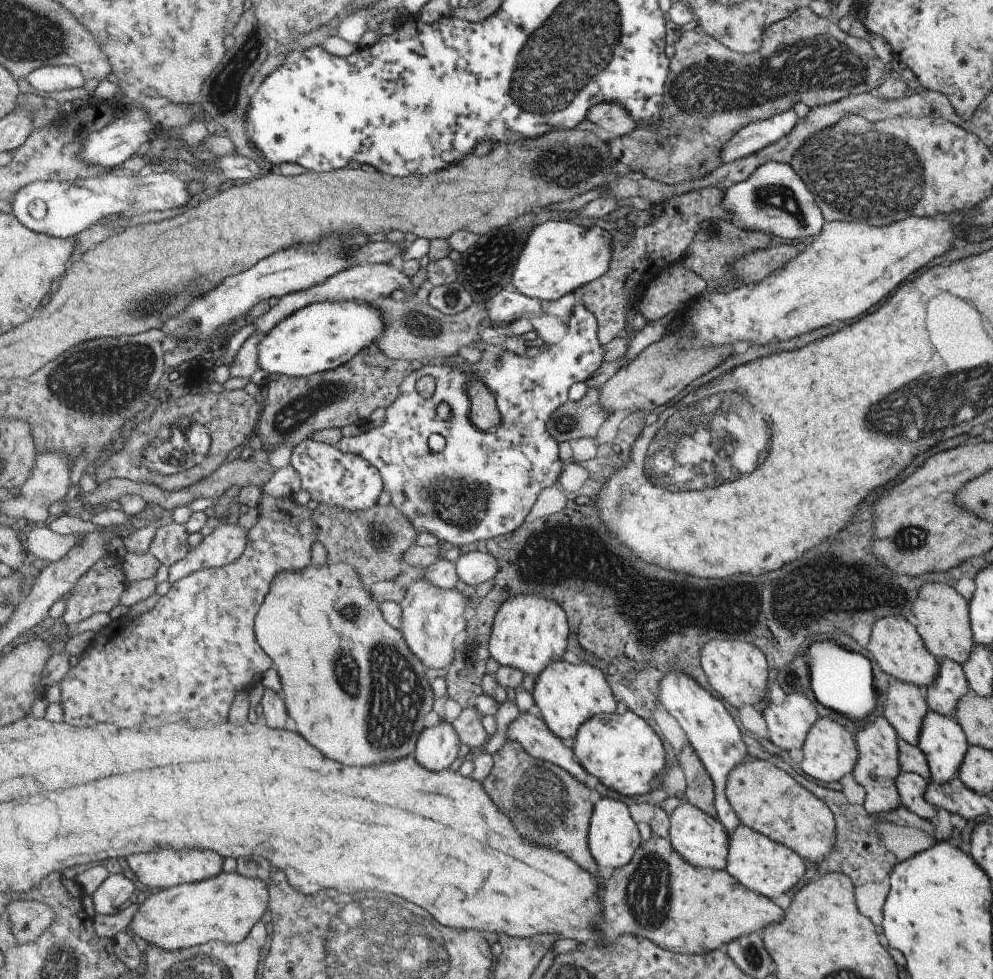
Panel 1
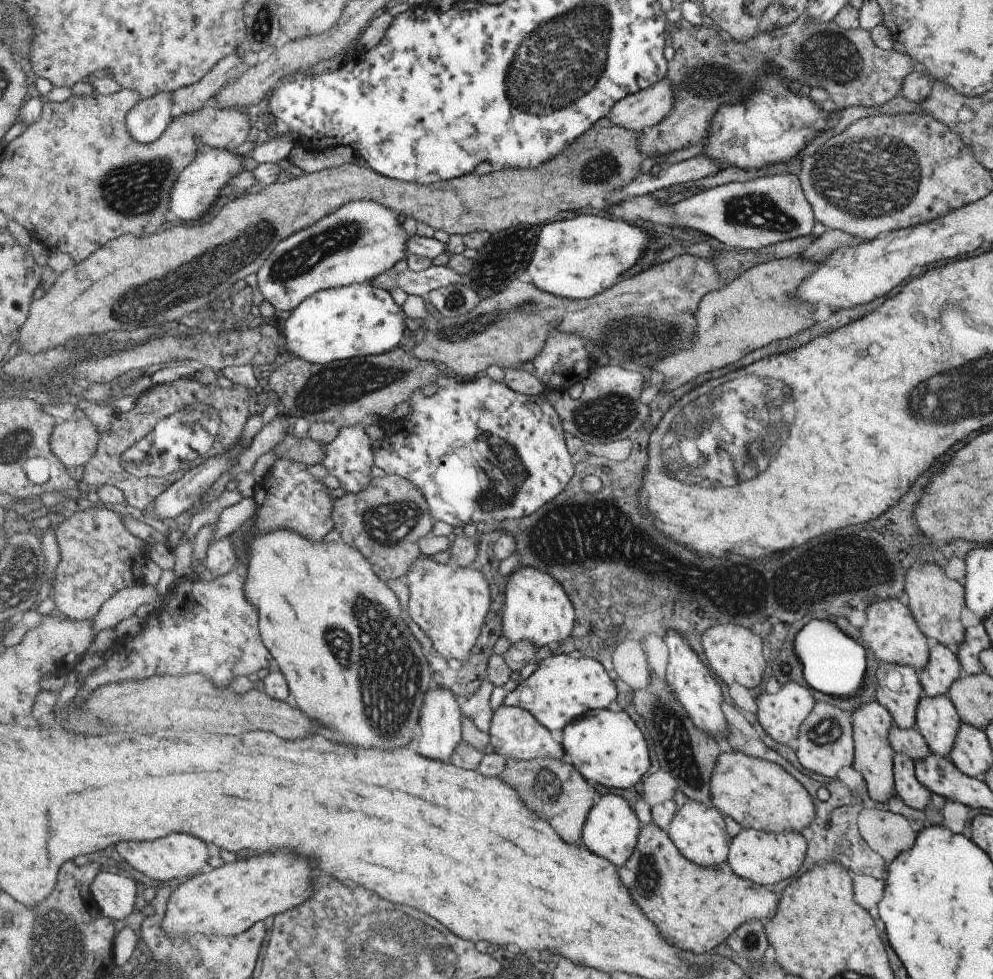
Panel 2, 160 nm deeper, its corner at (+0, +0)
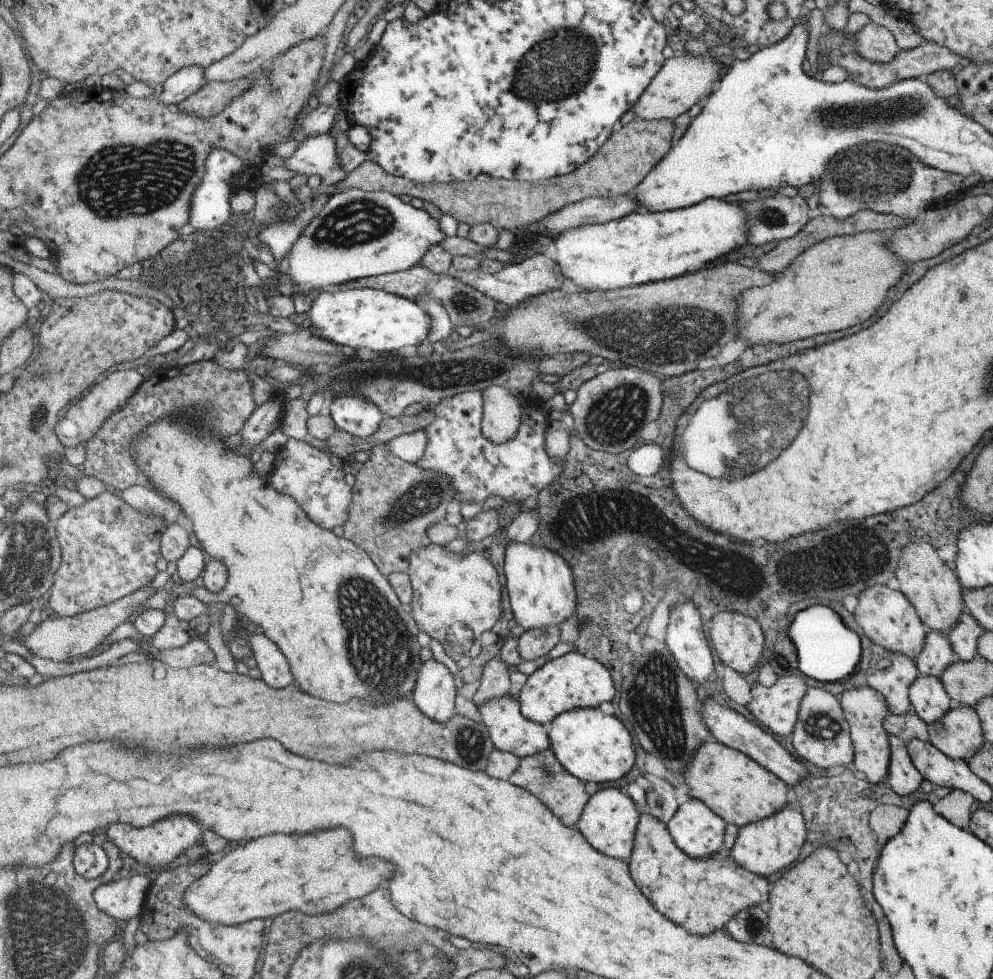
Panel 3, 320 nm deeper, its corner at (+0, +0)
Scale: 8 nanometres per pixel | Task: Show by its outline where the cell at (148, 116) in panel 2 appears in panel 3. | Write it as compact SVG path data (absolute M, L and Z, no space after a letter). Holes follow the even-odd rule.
M193 65L176 72L164 85L159 94L162 104L177 104L188 99L206 84L206 70Z

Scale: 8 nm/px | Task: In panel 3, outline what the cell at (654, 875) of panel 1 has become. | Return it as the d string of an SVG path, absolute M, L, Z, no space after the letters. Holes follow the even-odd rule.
M649 814L639 818L627 863L632 878L637 878L637 886L651 906L695 934L709 934L721 928L735 912L765 902L771 887L765 877L737 866L723 846L705 858L687 856L673 844L666 823Z

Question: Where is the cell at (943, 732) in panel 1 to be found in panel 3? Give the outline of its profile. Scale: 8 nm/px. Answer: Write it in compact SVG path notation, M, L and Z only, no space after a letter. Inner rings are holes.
M917 675L909 685L908 697L910 709L927 725L953 706L936 676Z

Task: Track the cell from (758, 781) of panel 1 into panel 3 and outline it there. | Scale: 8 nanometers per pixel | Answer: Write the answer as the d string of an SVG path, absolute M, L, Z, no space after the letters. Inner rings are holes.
M715 739L703 741L694 750L682 770L682 778L678 780L689 788L691 799L708 806L709 810L724 820L727 825L740 827L767 818L787 803L785 791L788 788L784 782L761 768L748 756L717 743Z

